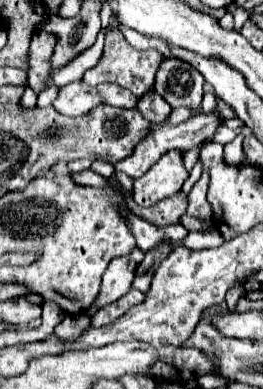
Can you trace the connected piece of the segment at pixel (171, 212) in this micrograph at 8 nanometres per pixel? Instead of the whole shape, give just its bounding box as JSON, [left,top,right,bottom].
[130,191,188,227]

